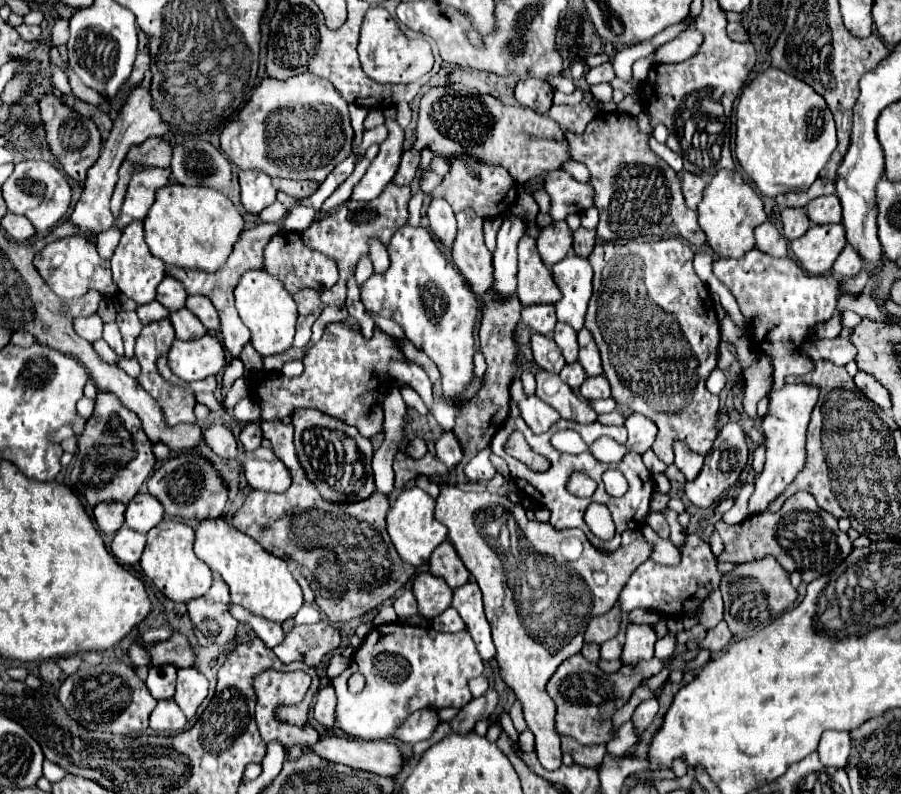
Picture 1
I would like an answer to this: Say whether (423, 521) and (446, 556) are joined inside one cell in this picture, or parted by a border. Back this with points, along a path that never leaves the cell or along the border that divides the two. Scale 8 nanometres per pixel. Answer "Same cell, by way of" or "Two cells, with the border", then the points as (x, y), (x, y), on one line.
Two cells, with the border (426, 568), (427, 564), (429, 563), (430, 557), (433, 555), (433, 552), (447, 538)

